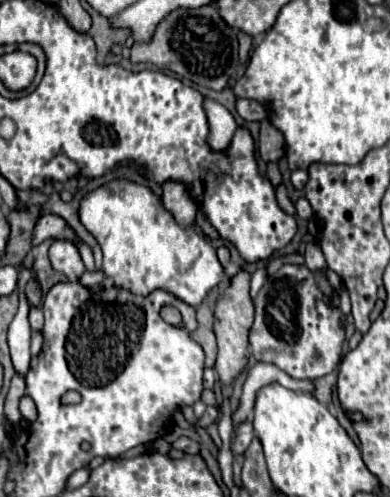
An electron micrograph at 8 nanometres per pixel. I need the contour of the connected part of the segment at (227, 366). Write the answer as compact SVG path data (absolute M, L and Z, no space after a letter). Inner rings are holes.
M238 269L238 273L230 279L230 283L222 289L214 309L214 333L218 341L216 371L222 385L230 385L232 379L248 363L248 329L252 325L252 317L254 317L254 305L250 297L250 273L244 269Z

